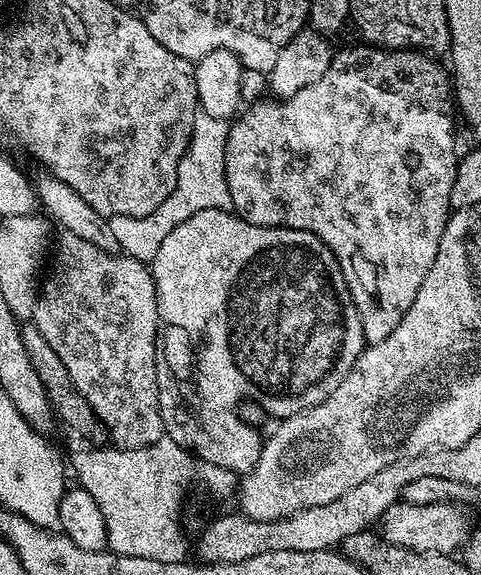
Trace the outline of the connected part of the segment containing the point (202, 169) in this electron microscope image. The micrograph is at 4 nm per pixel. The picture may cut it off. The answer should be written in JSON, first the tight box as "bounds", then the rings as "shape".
{"bounds":[109,111,232,262],"shape":[[[198,111],[193,127],[193,137],[189,139],[189,148],[185,157],[179,162],[179,174],[175,182],[175,190],[155,210],[146,216],[110,216],[109,232],[118,244],[120,251],[126,256],[142,262],[151,262],[155,254],[159,254],[159,246],[163,246],[163,238],[179,226],[179,222],[187,222],[191,214],[199,214],[199,210],[212,208],[232,209],[231,190],[227,188],[225,173],[225,147],[229,137],[229,120],[211,118],[211,114]]]}

